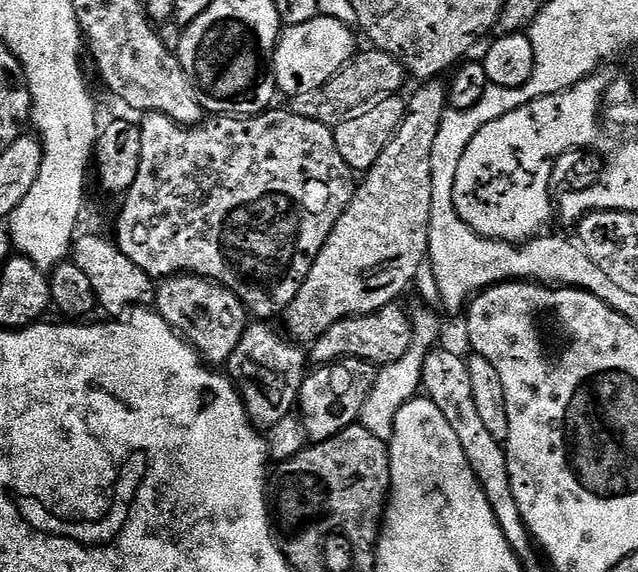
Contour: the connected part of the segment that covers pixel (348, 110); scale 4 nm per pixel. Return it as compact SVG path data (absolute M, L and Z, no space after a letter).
M361 50L353 55L351 61L338 74L330 77L326 85L314 89L314 93L291 96L291 111L310 121L318 121L322 125L335 129L338 125L342 125L342 121L351 121L354 117L362 117L372 112L391 95L400 95L403 92L404 79L406 80L403 63L385 51L367 50Z

